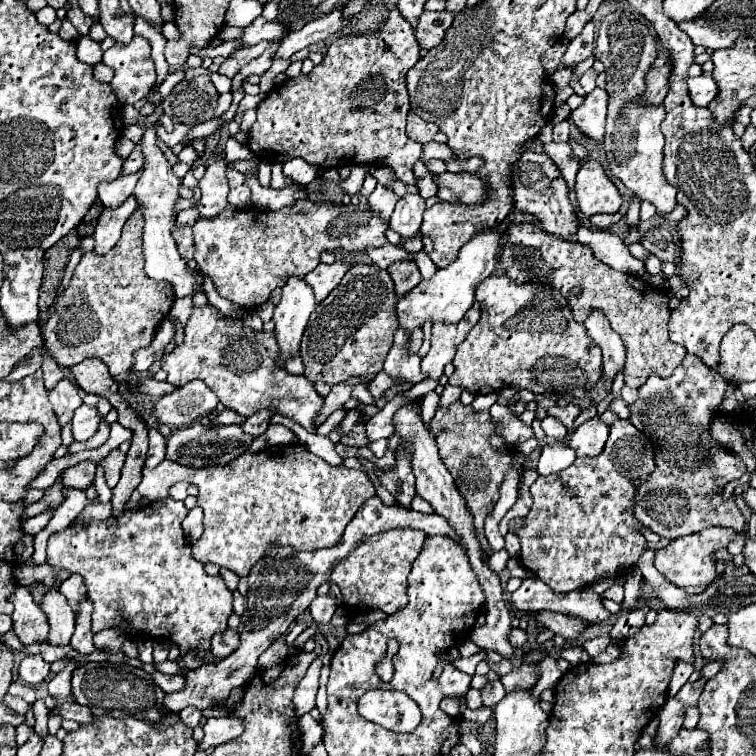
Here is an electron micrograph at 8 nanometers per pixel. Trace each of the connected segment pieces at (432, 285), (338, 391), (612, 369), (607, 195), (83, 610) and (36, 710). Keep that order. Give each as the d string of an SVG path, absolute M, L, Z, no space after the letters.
M500 228L480 230L472 240L468 240L460 248L458 258L450 266L438 268L432 278L422 280L416 288L412 288L408 294L404 294L404 298L398 300L396 314L400 326L410 334L414 328L420 328L426 318L430 318L432 322L448 322L448 324L460 322L464 314L470 310L470 306L476 302L474 300L476 286L494 272L498 252L500 252Z
M350 378L350 380L346 380L346 386L336 384L336 386L330 390L330 394L326 396L325 403L314 421L317 427L323 424L335 410L338 410L338 408L344 404L344 402L350 400L350 392L352 392L352 388L354 388L356 384L360 384L360 380Z
M592 310L584 322L586 334L600 346L602 350L602 370L612 380L616 372L624 370L624 344L622 338L610 328L608 318L602 312Z
M596 160L584 162L582 168L578 170L574 194L578 210L584 216L592 216L598 212L614 214L620 208L620 192L610 182L604 168Z
M86 598L80 602L80 616L76 620L76 630L74 630L74 636L70 642L70 646L78 654L84 654L84 656L88 656L96 650L94 642L92 642L92 630L90 630L90 612L92 612L92 602Z
M37 700L33 704L33 714L35 716L35 725L33 730L38 733L43 741L48 734L47 723L48 723L48 709L42 700Z

